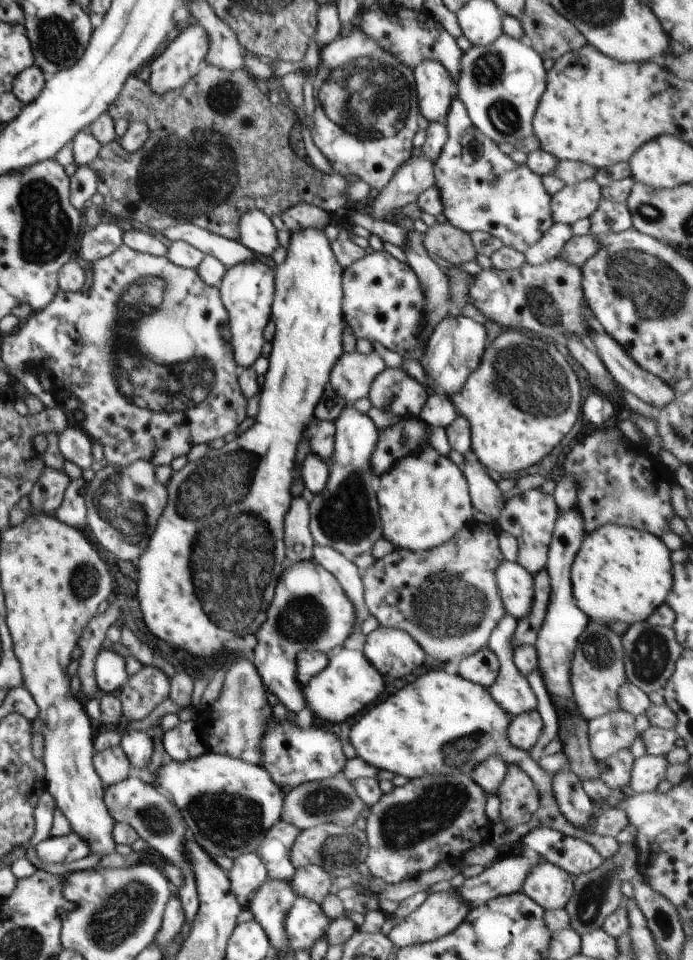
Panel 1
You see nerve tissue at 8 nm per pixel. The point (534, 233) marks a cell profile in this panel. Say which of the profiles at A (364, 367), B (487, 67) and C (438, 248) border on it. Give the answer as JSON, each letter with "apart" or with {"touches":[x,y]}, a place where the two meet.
{"A":"apart","B":{"touches":[473,122]},"C":{"touches":[458,227]}}

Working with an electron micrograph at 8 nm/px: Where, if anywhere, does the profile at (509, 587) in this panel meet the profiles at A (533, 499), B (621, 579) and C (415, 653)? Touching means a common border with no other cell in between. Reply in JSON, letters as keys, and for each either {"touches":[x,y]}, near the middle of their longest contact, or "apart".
{"A":{"touches":[524,568]},"B":"apart","C":"apart"}

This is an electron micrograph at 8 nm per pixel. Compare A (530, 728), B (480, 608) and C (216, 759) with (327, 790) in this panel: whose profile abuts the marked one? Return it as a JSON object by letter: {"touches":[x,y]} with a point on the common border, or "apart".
{"A":"apart","B":"apart","C":{"touches":[282,807]}}

